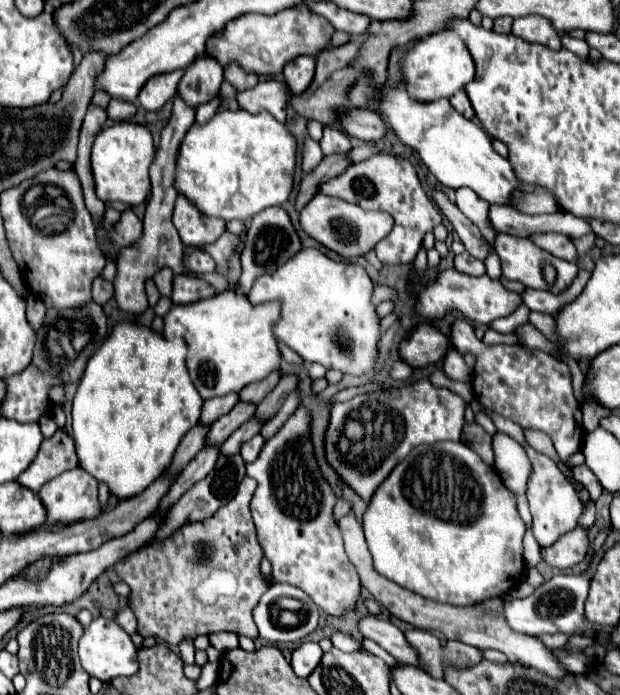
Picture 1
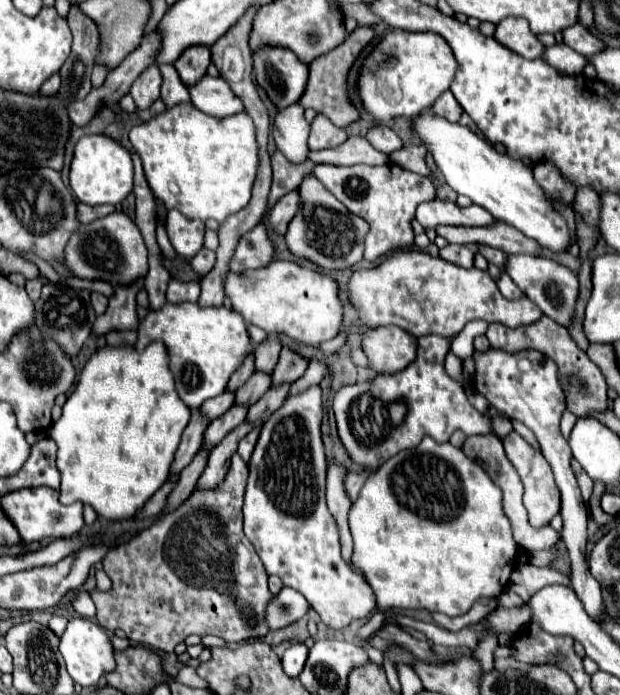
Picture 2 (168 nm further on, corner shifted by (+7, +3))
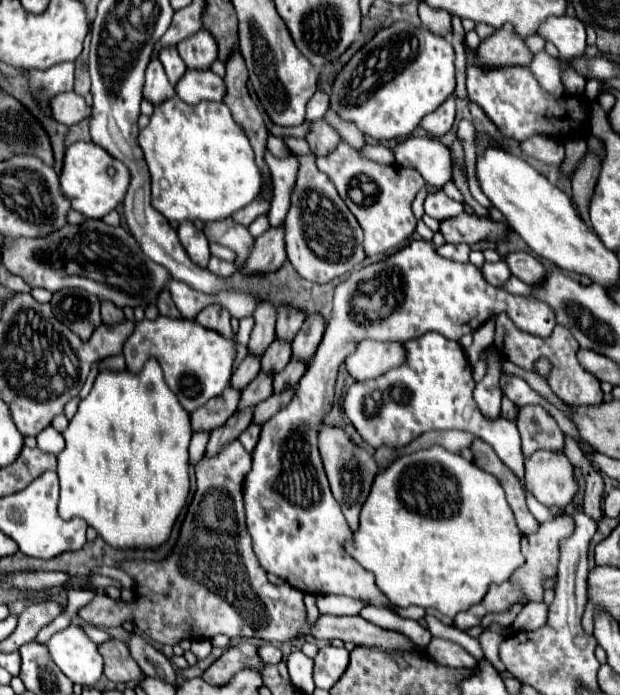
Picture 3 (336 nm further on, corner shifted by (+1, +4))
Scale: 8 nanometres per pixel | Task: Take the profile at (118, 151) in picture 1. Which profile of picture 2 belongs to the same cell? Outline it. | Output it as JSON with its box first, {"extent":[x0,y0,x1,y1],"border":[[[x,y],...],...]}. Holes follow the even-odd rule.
{"extent":[69,135,133,205],"border":[[[85,135],[77,141],[71,171],[69,171],[69,187],[75,197],[85,205],[117,205],[133,191],[133,163],[131,153],[121,147],[117,141],[105,135]]]}

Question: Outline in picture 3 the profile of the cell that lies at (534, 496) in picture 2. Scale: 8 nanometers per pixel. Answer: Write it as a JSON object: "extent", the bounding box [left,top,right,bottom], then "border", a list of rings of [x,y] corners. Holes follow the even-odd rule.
{"extent":[525,450,577,508],"border":[[[537,450],[525,458],[525,486],[547,508],[565,508],[577,492],[571,462],[553,450]]]}

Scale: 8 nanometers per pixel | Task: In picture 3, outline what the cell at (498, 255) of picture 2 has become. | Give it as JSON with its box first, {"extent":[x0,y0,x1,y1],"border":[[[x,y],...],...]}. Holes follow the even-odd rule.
{"extent":[505,252,545,284],"border":[[[509,252],[505,254],[505,262],[511,274],[527,284],[539,284],[543,280],[543,274],[545,274],[543,264],[527,252]]]}

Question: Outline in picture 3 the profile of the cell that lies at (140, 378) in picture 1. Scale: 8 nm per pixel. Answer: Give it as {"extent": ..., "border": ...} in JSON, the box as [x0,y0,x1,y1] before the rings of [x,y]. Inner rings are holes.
{"extent":[57,358,191,548],"border":[[[149,358],[147,364],[143,366],[141,372],[129,372],[129,370],[103,370],[99,372],[99,376],[95,378],[93,390],[89,392],[89,396],[85,400],[79,402],[77,414],[69,420],[67,430],[63,432],[65,438],[65,450],[57,456],[59,468],[59,482],[61,482],[61,498],[59,498],[59,514],[63,520],[69,520],[73,516],[85,518],[89,526],[93,526],[99,536],[115,546],[115,548],[153,548],[163,544],[169,538],[171,526],[179,514],[179,510],[183,508],[187,494],[189,494],[189,464],[187,464],[187,448],[189,448],[189,440],[191,440],[191,418],[189,412],[185,412],[185,408],[181,408],[181,402],[173,396],[173,392],[167,388],[167,384],[163,382],[163,374],[161,374],[161,366],[157,362],[157,358]]]}

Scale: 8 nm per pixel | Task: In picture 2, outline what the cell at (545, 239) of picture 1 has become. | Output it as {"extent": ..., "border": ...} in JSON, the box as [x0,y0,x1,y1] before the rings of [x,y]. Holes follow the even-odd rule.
{"extent":[437,221,539,255],"border":[[[497,221],[487,227],[447,227],[439,225],[437,235],[445,237],[449,243],[459,243],[459,245],[489,245],[505,251],[507,255],[517,255],[517,253],[533,253],[537,255],[539,247],[535,241],[527,241],[523,233],[517,229],[511,229],[511,225],[503,225],[503,221]]]}

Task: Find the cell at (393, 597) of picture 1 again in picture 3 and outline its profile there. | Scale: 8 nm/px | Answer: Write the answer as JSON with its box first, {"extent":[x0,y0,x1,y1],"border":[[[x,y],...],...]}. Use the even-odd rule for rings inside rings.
{"extent":[319,426,379,532],"border":[[[321,426],[319,428],[319,452],[321,452],[325,472],[327,472],[327,478],[329,478],[329,484],[331,484],[331,492],[337,498],[351,530],[355,532],[359,528],[361,506],[365,504],[369,488],[373,484],[373,478],[379,472],[377,462],[373,460],[373,456],[369,452],[365,452],[363,448],[357,448],[341,428],[331,428],[331,426]]]}

